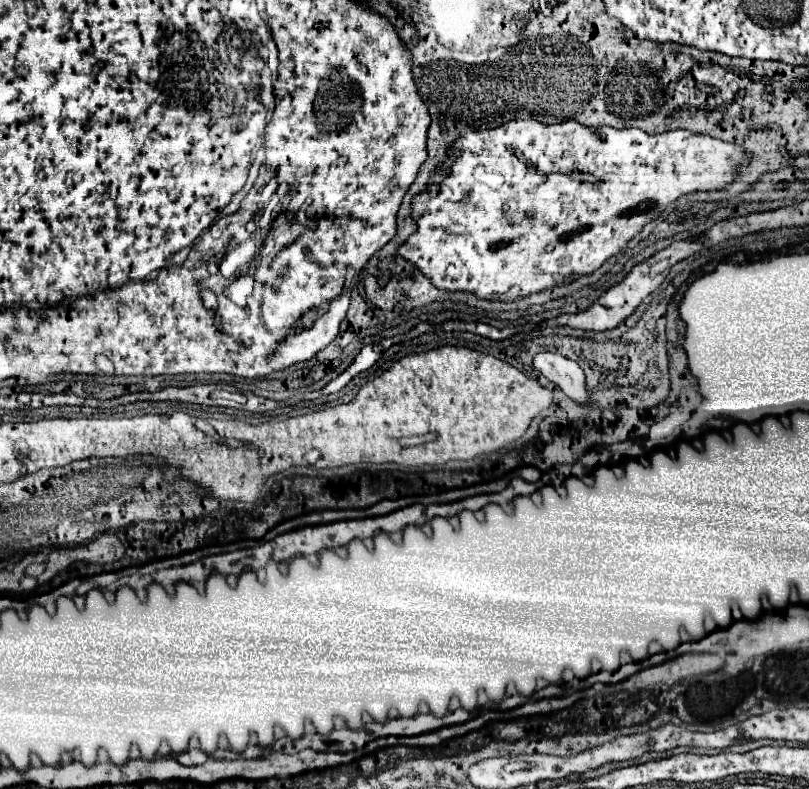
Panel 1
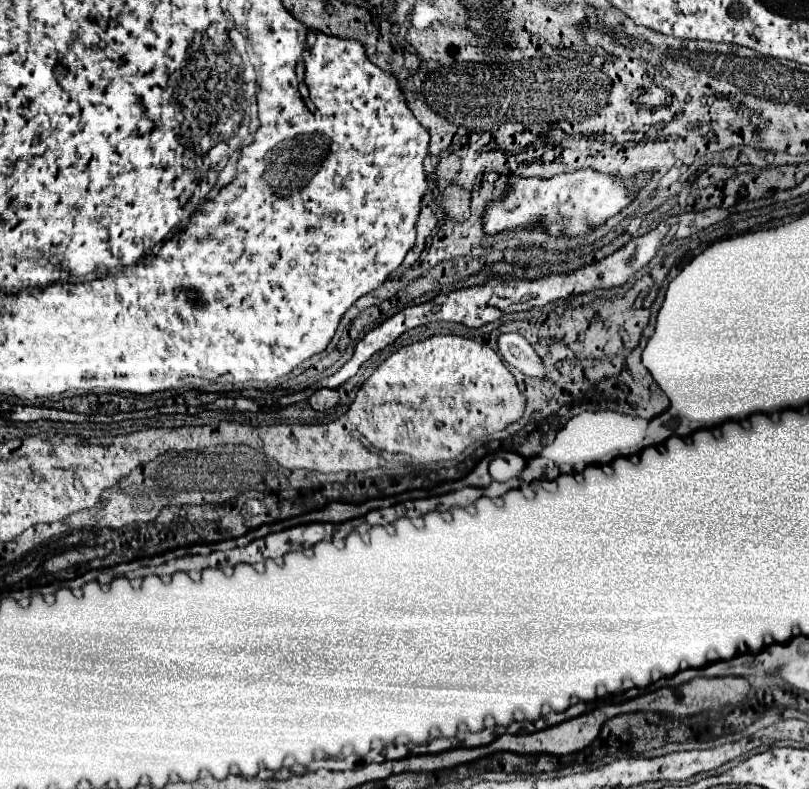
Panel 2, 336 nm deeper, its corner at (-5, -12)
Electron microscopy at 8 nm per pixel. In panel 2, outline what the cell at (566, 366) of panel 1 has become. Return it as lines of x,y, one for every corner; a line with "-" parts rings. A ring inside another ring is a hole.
501,333
497,337
497,345
499,345
501,357
509,365
517,367
521,373
529,373
529,377
537,377
537,379
545,377
541,357
533,351
533,347
527,343
527,339
523,335

